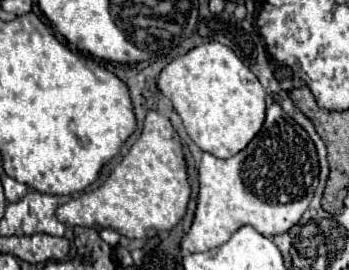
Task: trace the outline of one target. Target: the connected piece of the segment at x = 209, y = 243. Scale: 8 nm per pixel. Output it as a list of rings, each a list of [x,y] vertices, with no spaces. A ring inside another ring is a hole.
[[[270,103],[266,109],[266,123],[262,131],[248,143],[246,149],[242,149],[238,155],[230,159],[218,159],[210,153],[202,153],[202,161],[198,167],[198,181],[200,181],[198,207],[192,227],[188,229],[188,233],[180,243],[182,251],[196,253],[218,247],[226,243],[232,237],[232,233],[238,231],[242,225],[252,225],[258,233],[268,237],[286,233],[296,221],[300,221],[318,185],[318,157],[314,143],[306,135],[306,131],[284,115],[286,113],[280,109],[280,105]]]

